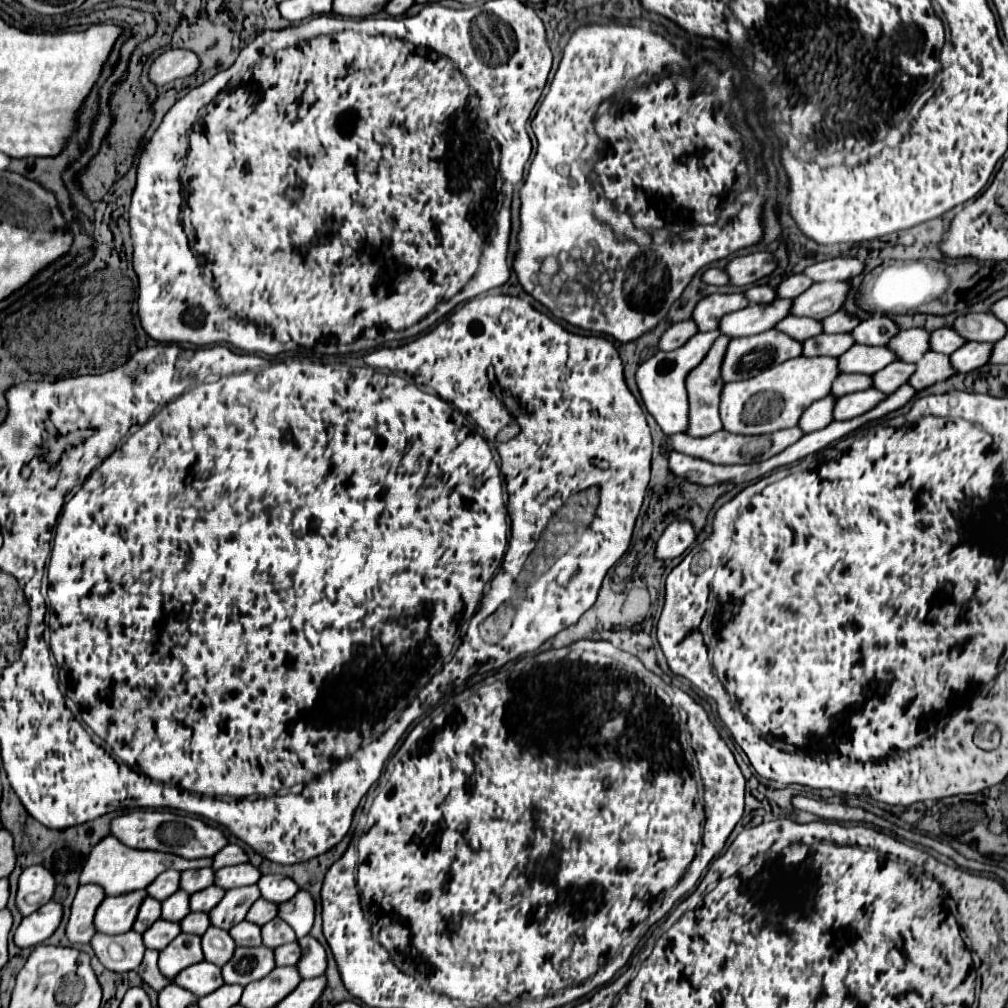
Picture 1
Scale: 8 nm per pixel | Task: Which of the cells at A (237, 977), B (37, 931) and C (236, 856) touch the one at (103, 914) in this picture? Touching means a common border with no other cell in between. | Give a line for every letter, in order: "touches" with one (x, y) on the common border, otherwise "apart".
A: apart
B: apart
C: apart

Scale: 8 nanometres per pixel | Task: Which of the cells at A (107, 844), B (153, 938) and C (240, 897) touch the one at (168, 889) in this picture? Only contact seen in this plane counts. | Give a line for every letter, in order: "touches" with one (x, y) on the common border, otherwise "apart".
A: touches (162, 872)
B: apart
C: apart

